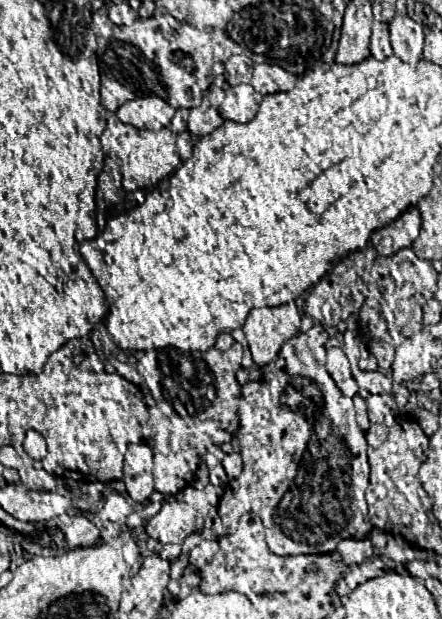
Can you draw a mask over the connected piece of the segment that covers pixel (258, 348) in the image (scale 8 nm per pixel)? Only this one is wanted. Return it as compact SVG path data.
M294 303L252 309L242 325L246 343L256 365L270 363L280 347L300 331L300 315Z

